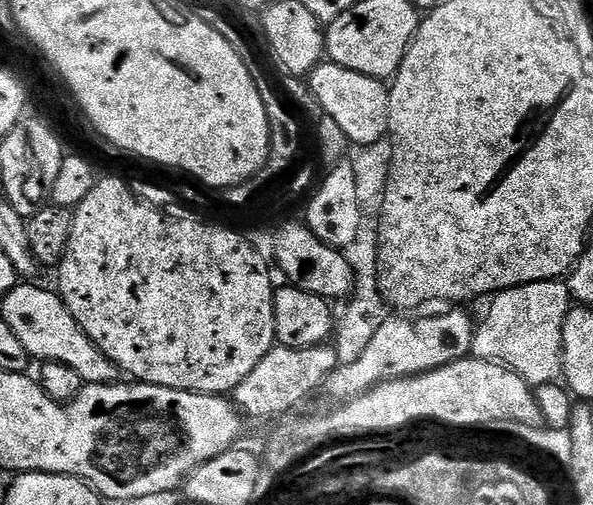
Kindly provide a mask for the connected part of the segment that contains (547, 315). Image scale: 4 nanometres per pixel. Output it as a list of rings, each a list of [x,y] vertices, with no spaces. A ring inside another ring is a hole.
[[[565,280],[541,281],[540,283],[524,283],[520,287],[506,289],[502,293],[493,294],[489,302],[490,310],[477,322],[474,331],[474,342],[471,354],[485,361],[495,361],[516,375],[526,380],[527,385],[555,384],[562,376],[562,340],[564,339],[564,319],[572,308],[570,286]]]

